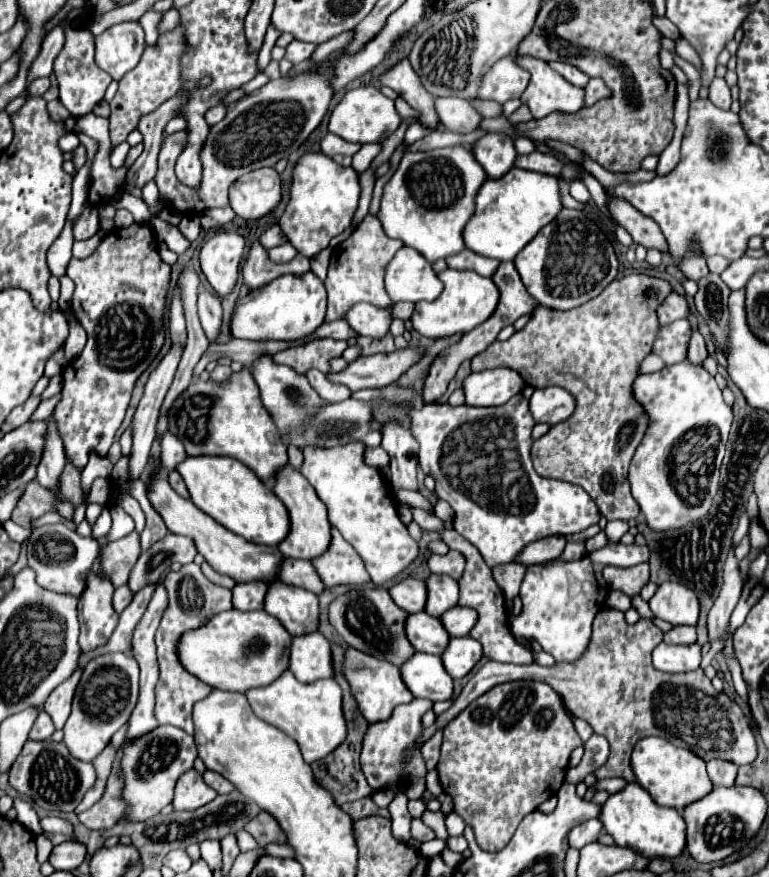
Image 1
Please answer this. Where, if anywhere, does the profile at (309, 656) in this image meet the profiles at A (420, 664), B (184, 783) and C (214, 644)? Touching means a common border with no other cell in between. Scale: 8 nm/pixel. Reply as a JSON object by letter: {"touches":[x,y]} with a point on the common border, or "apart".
{"A":"apart","B":"apart","C":{"touches":[288,653]}}

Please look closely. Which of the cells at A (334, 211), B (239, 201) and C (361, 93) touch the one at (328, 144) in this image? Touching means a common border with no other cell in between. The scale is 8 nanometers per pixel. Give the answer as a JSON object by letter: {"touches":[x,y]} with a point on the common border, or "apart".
{"A":{"touches":[325,154]},"B":"apart","C":{"touches":[344,138]}}

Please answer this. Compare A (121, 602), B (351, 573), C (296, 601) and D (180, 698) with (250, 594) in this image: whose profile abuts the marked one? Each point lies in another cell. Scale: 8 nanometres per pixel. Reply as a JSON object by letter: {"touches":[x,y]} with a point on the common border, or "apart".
{"A":"apart","B":"apart","C":{"touches":[265,596]},"D":{"touches":[231,599]}}

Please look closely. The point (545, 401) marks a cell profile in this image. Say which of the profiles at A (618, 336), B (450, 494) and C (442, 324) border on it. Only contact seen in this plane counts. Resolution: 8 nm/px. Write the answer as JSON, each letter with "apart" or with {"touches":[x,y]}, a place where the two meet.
{"A":{"touches":[566,390]},"B":{"touches":[530,412]},"C":"apart"}

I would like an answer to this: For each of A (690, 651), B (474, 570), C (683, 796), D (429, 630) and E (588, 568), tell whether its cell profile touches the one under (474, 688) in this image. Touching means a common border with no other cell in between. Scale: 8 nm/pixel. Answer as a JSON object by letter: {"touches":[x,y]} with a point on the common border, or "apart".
{"A":{"touches":[673,673]},"B":{"touches":[511,662]},"C":{"touches":[666,740]},"D":"apart","E":{"touches":[588,643]}}

